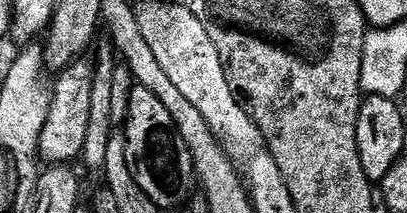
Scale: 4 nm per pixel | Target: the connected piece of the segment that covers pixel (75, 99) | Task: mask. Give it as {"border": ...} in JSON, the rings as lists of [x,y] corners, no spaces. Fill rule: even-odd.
{"border":[[[77,59],[53,78],[48,117],[44,119],[44,131],[40,135],[38,151],[46,163],[70,163],[81,158],[84,135],[88,135],[88,111],[92,109],[92,83],[94,67],[89,60]]]}

